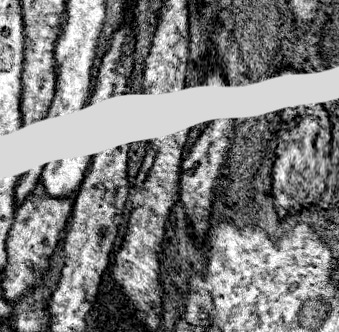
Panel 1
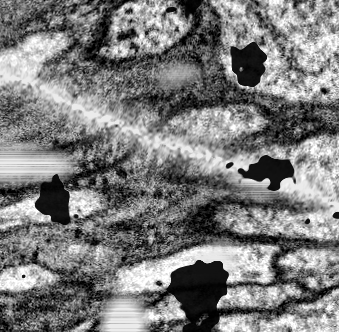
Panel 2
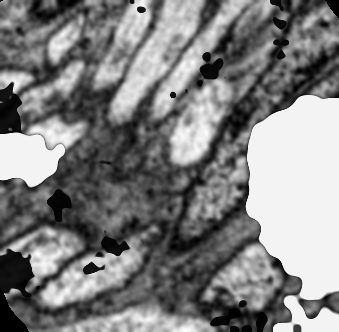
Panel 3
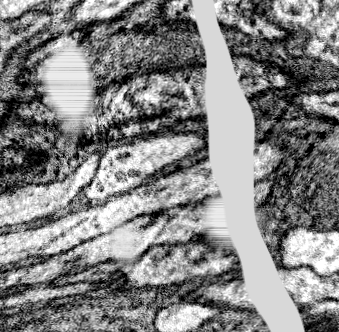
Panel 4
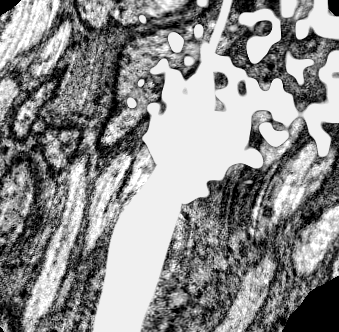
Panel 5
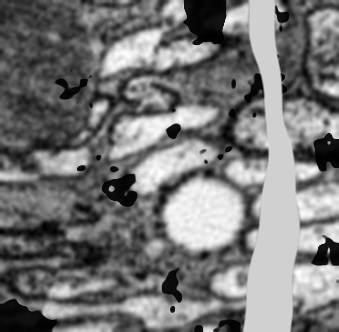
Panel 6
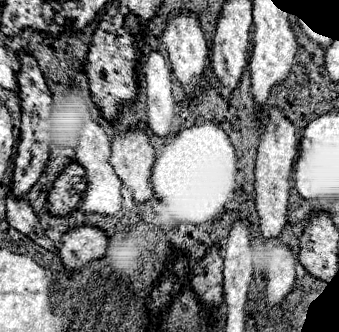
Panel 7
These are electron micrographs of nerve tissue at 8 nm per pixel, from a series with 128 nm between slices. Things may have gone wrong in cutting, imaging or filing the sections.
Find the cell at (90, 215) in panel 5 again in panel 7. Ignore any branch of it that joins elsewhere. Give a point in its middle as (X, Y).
(134, 158)

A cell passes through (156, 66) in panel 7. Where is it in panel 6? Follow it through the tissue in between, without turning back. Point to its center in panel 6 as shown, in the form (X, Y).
(244, 174)

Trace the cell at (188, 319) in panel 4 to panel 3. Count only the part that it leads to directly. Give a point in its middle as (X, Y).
(59, 44)

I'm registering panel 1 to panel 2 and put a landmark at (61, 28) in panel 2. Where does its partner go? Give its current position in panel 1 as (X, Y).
(332, 107)

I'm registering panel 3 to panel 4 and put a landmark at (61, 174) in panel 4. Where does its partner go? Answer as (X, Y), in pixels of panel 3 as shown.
(236, 90)

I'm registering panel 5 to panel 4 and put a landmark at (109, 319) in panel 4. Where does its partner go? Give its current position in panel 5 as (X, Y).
(266, 324)

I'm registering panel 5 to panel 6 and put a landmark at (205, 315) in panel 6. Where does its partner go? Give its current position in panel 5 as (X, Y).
(302, 209)

